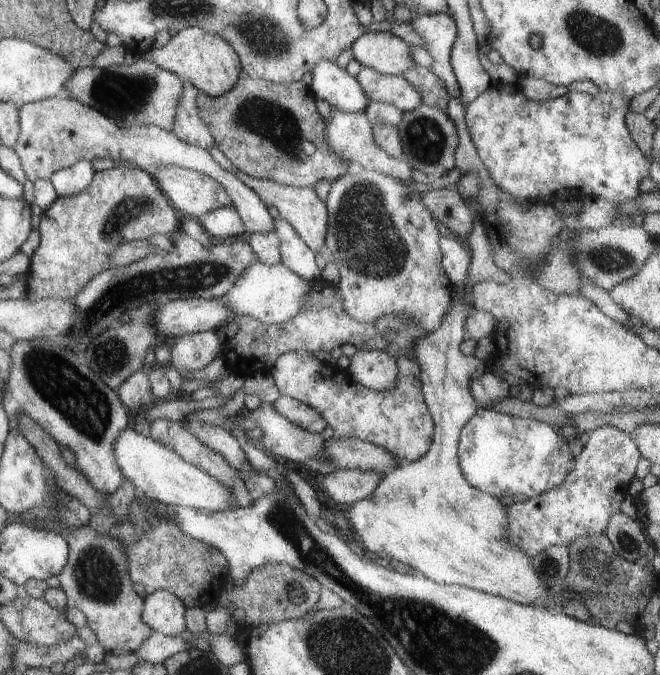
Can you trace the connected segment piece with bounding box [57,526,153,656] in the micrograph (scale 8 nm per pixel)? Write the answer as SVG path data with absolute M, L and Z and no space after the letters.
M81 526L67 534L67 562L57 574L59 588L67 596L67 608L77 608L85 616L85 626L93 630L105 654L133 654L153 634L141 620L143 598L137 596L127 572L127 554L113 536L97 534L91 526Z

